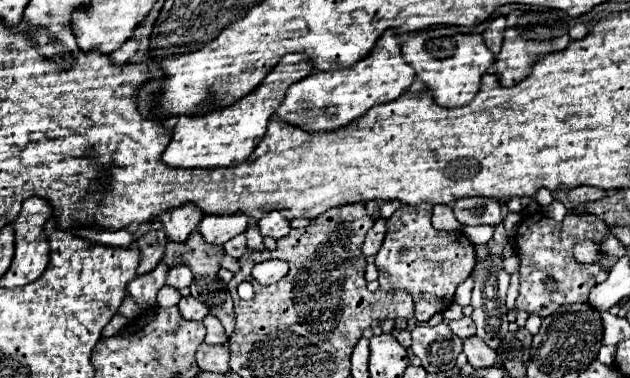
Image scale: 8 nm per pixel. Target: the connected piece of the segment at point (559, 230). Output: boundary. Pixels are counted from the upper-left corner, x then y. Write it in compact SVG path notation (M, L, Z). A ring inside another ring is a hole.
M535 212L523 218L515 244L519 250L519 298L517 298L517 310L523 310L527 314L537 314L541 318L551 316L557 312L563 304L575 304L585 302L591 288L597 284L595 276L601 270L599 264L579 264L573 258L573 244L581 238L589 238L593 242L599 242L603 234L609 232L609 226L599 220L599 216L593 214L573 214L569 212L563 222L555 222L553 218ZM545 280L555 280L555 290L545 288Z

